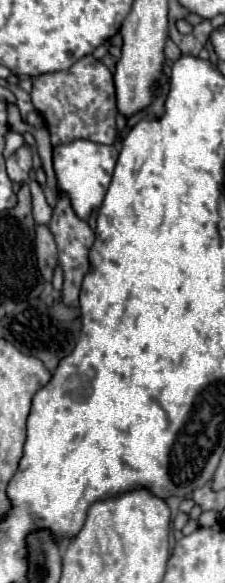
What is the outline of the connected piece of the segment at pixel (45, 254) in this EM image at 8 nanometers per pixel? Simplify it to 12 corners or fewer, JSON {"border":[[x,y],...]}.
{"border":[[47,226],[35,234],[37,266],[45,282],[51,282],[57,266],[57,246]]}

